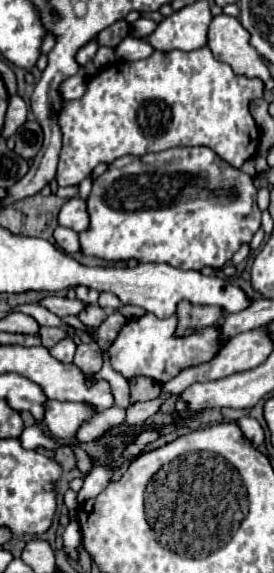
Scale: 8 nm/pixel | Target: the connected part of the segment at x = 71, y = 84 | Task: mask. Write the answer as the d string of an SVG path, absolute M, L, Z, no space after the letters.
M80 72L80 74L76 74L76 76L70 76L70 78L60 86L60 90L62 90L62 96L64 96L66 100L82 98L84 92L86 92L86 78L84 78L84 74Z

